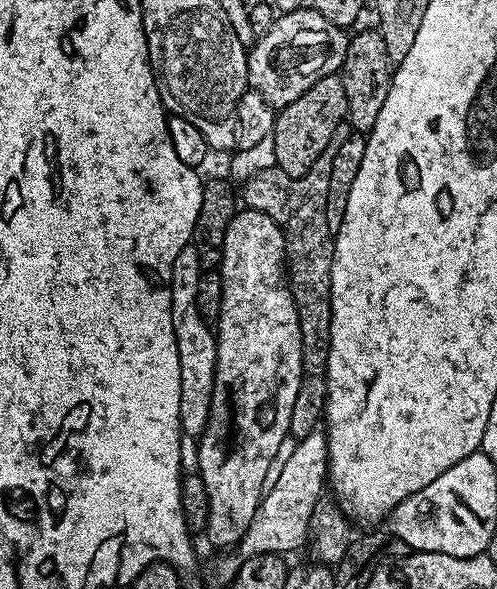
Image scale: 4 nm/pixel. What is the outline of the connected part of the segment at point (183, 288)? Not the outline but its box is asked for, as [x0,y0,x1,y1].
[172,243,216,437]

